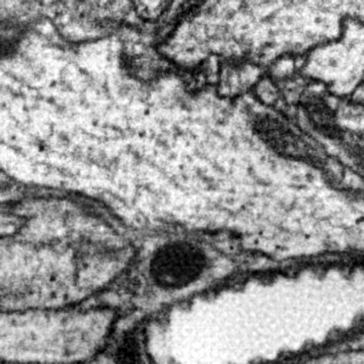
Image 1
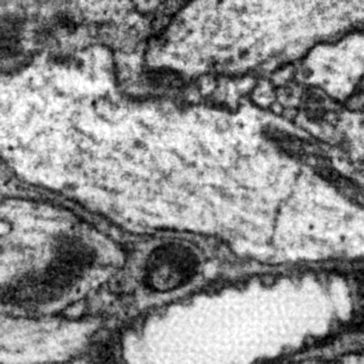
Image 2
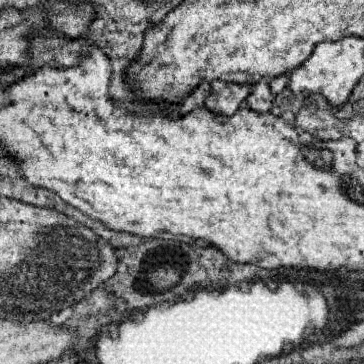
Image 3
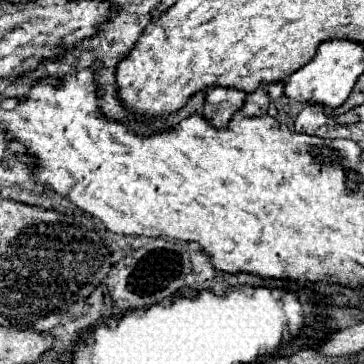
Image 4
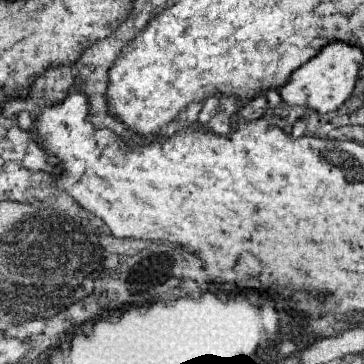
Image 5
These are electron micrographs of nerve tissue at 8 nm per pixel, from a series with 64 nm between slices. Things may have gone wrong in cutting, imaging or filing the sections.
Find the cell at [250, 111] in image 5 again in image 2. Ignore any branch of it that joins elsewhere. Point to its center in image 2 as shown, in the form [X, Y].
[265, 94]

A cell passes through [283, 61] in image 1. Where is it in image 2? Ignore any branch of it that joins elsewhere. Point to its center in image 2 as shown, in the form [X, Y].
[280, 77]

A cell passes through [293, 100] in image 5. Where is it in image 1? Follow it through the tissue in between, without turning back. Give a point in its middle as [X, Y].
[342, 66]

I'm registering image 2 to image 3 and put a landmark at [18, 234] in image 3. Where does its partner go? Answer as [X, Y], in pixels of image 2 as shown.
[18, 234]

